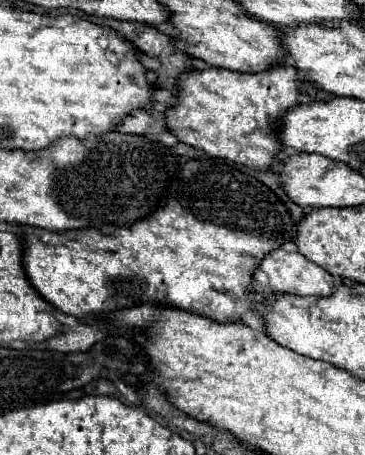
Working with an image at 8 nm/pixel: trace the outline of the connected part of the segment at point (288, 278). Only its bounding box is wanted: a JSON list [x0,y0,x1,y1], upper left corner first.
[254,249,342,297]

